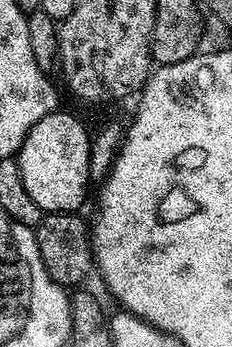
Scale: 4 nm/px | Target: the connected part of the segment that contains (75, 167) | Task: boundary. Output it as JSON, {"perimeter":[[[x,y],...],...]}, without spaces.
{"perimeter":[[[57,111],[48,113],[26,135],[26,139],[20,144],[18,154],[20,170],[22,171],[22,183],[26,183],[26,191],[34,203],[38,203],[41,211],[46,213],[74,213],[81,207],[84,196],[88,193],[88,176],[94,173],[92,167],[92,141],[88,137],[88,129],[72,113]]]}

